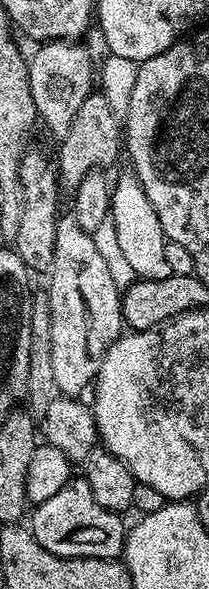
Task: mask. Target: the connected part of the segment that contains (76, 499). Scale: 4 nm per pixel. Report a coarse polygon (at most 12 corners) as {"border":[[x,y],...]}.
{"border":[[72,479],[34,506],[37,543],[62,558],[123,556],[124,518]]}

